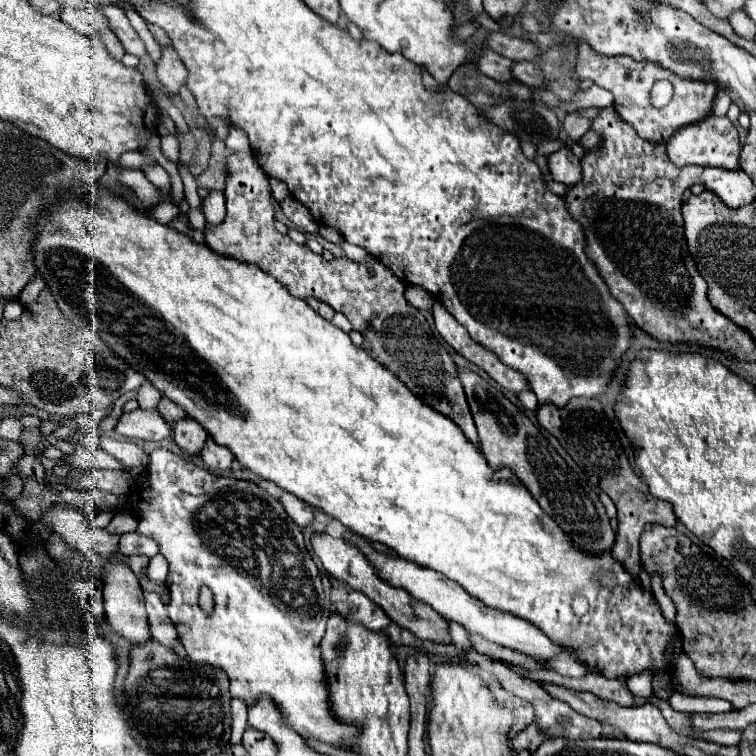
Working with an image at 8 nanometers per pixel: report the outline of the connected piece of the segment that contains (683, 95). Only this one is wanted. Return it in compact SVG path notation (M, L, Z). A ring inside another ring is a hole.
M588 43L578 45L574 71L578 79L592 79L596 85L608 89L614 95L614 109L618 111L618 115L628 125L632 125L642 139L648 139L652 143L666 143L680 127L708 117L712 101L716 97L716 85L710 81L688 81L654 63L636 63L630 57L598 55L596 51L590 49ZM660 79L668 79L674 85L674 99L666 107L656 109L650 103L650 91L652 85Z

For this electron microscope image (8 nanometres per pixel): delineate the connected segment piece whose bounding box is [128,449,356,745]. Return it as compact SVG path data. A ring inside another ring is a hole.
M154 449L150 453L150 463L146 467L146 483L136 483L132 493L130 493L130 505L128 511L138 519L138 533L152 537L158 547L160 553L166 557L170 571L166 577L166 587L172 593L172 607L168 607L168 617L172 619L172 623L178 629L180 641L188 653L188 659L192 663L206 663L206 665L214 665L214 669L220 669L226 673L228 681L230 681L230 693L236 699L242 699L246 707L252 707L260 695L268 695L272 697L272 701L276 703L282 719L304 739L314 739L314 741L328 741L330 745L346 745L356 737L356 729L354 727L346 727L346 725L338 725L330 711L328 711L328 691L324 689L324 667L322 667L322 657L320 657L320 639L324 635L324 625L330 617L330 599L326 597L326 585L324 585L324 577L318 571L316 563L312 561L310 553L306 551L304 545L304 537L302 537L302 529L298 525L294 525L294 521L286 515L284 507L278 503L278 499L274 499L270 493L262 491L256 483L252 481L240 481L240 479L230 479L230 477L222 477L216 475L204 467L198 467L194 463L190 463L188 459L174 455L166 449ZM208 585L214 597L214 607L212 613L206 613L200 603L200 589ZM308 625L318 625L320 629L314 633L306 633Z

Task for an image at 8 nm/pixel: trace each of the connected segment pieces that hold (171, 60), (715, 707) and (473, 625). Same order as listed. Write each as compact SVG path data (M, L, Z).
M162 47L162 61L156 65L156 73L166 93L172 99L178 99L178 91L186 83L188 69L184 67L184 63L172 47Z
M678 692L672 694L669 703L674 710L687 713L724 713L734 709L723 699L688 697Z
M346 531L344 533L344 539L348 541L354 541L354 545L370 559L370 563L378 569L380 577L384 581L388 581L390 585L394 587L404 587L406 591L410 591L412 597L416 597L418 601L424 601L428 603L434 611L438 611L446 621L456 621L460 623L462 627L466 627L466 631L470 633L478 633L482 635L484 639L488 641L494 641L502 647L508 647L508 649L514 649L514 651L520 651L524 655L530 655L530 657L538 657L538 659L552 659L560 653L564 653L564 647L556 645L544 631L536 629L532 623L526 623L524 619L520 617L514 617L512 613L504 613L504 611L496 611L496 609L490 609L486 605L482 605L478 599L474 599L472 595L468 595L460 585L456 585L454 581L448 581L448 577L444 577L442 573L436 573L432 569L424 569L412 561L406 561L406 559L400 559L400 557L392 557L392 555L386 555L386 553L378 553L374 551L368 541L356 533L350 533Z

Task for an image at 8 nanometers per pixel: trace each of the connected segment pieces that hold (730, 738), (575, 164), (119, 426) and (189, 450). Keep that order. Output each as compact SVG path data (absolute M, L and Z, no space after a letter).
M704 731L702 739L720 743L720 745L736 745L740 741L740 733L738 731Z
M562 147L554 153L550 153L546 159L548 159L548 169L550 169L554 181L564 183L566 187L580 181L580 175L582 175L580 159L568 147Z
M136 409L132 413L124 413L118 419L114 433L130 441L162 441L170 435L170 429L172 427L168 427L158 411Z
M186 417L186 419L176 423L174 441L182 449L182 453L194 457L194 455L202 453L206 441L208 441L208 433L194 419Z

